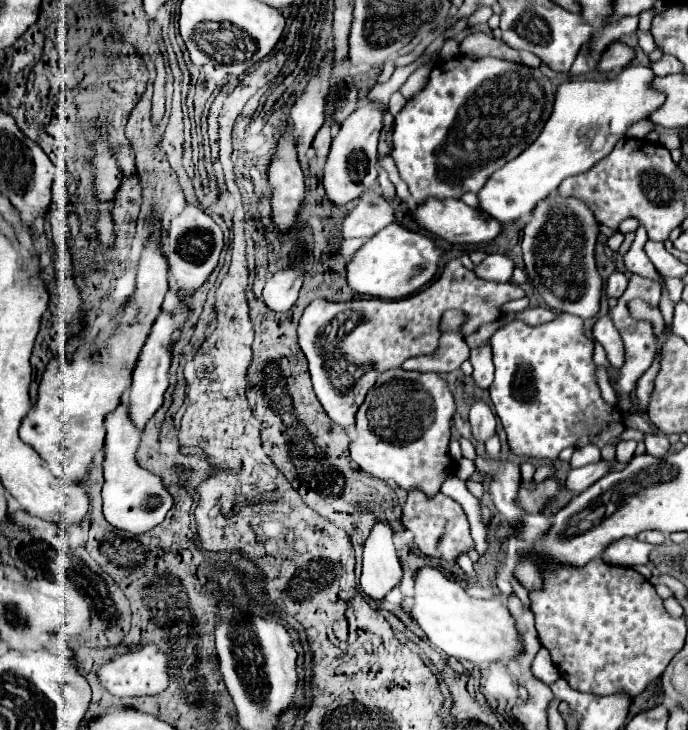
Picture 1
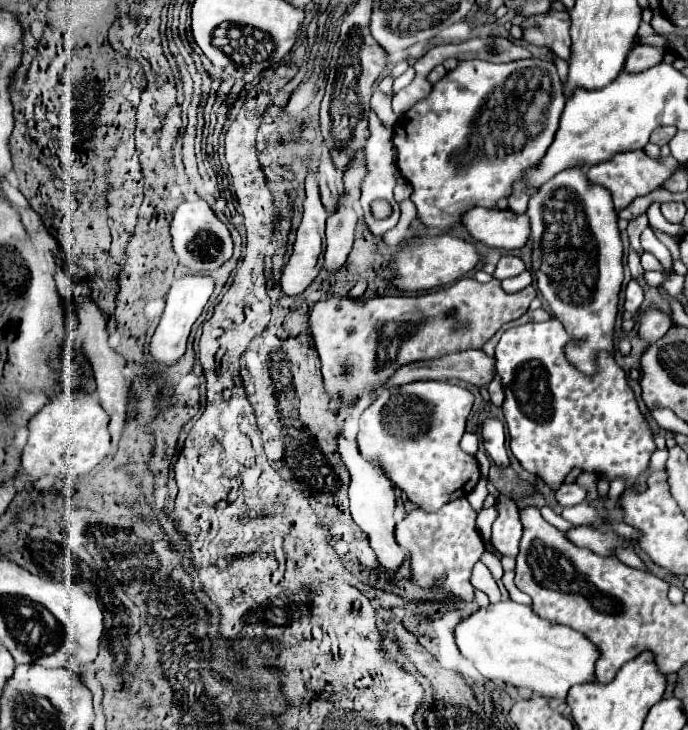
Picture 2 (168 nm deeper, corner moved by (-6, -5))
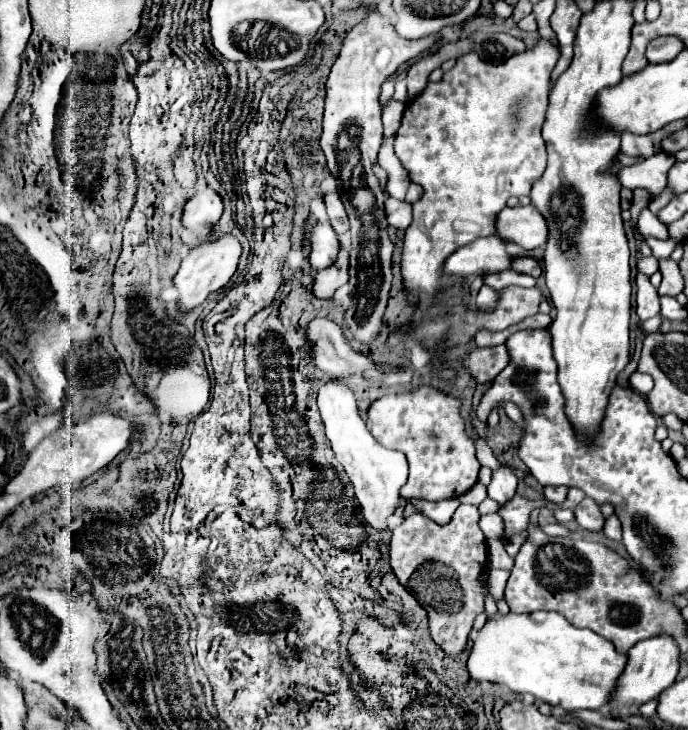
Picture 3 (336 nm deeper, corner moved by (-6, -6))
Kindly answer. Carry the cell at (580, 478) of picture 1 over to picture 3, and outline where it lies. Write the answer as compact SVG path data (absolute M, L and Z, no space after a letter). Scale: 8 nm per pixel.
M546 486L544 488L544 496L552 504L564 504L566 502L566 494L568 494L566 486Z

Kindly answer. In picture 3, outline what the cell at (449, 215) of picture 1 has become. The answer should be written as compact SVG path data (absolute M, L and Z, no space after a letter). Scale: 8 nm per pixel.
M534 206L504 208L496 218L496 236L532 250L546 244L546 220Z

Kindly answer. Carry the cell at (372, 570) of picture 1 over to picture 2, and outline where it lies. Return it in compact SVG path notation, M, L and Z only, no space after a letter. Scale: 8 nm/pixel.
M344 435L336 437L338 441L338 453L342 463L346 465L348 473L350 473L350 489L348 489L348 497L350 497L350 513L354 523L368 535L370 539L370 547L376 551L380 565L386 571L396 571L402 561L404 561L404 551L398 547L396 539L394 539L394 509L396 509L396 495L394 495L394 483L386 477L386 471L382 469L382 465L378 465L378 461L366 461L358 449L358 443L354 439L348 439Z

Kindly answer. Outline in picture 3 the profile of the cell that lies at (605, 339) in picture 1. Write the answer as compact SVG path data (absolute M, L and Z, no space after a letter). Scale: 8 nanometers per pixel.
M635 371L629 378L631 387L642 395L647 395L654 386L653 378L645 373Z

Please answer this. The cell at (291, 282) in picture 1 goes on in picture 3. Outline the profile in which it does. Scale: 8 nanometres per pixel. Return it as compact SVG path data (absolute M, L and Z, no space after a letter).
M316 222L308 234L310 240L310 266L312 268L328 268L330 262L338 256L338 236L328 222Z

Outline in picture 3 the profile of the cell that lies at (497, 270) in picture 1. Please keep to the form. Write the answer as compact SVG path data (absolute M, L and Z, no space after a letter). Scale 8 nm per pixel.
M528 256L514 258L514 262L512 262L512 270L522 272L522 274L530 274L530 276L534 276L534 278L538 278L538 276L542 274L540 264L538 264L534 258L528 258Z

